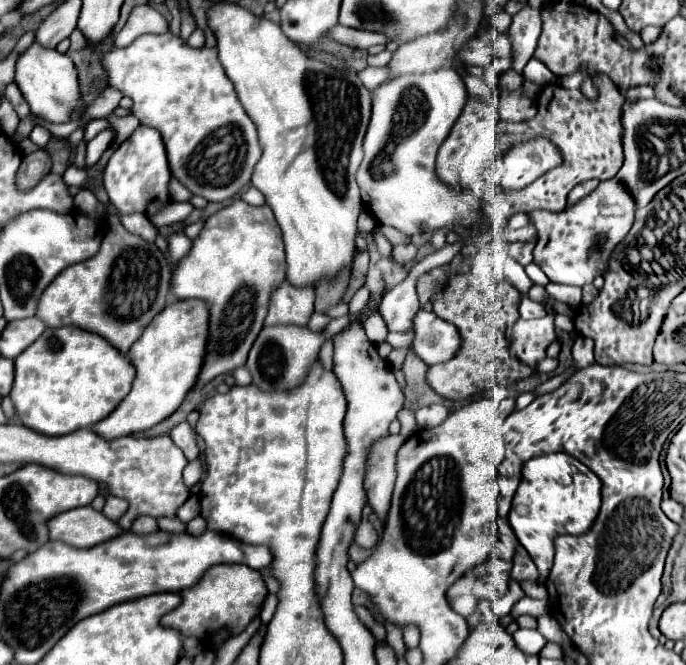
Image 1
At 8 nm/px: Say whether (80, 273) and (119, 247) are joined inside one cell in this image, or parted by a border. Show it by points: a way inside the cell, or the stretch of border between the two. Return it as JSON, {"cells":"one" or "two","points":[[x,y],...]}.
{"cells":"one","points":[[87,275]]}

